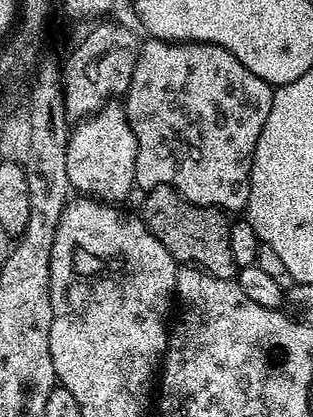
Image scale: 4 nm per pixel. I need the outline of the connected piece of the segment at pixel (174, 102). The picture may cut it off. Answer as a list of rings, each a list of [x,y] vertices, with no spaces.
[[[144,39],[125,97],[127,121],[137,138],[136,185],[143,190],[170,185],[191,204],[202,207],[246,209],[251,193],[251,156],[272,106],[272,85],[237,62],[229,50],[216,44]]]

